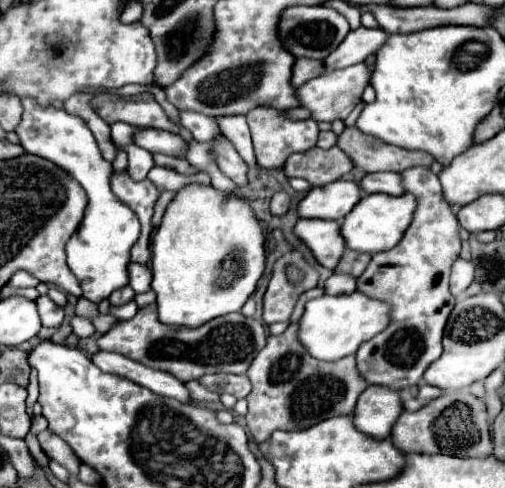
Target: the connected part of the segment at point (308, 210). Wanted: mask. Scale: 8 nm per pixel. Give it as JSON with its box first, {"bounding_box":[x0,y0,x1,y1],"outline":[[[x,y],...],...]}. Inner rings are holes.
{"bounding_box":[299,180,363,220],"outline":[[[337,180],[321,188],[311,188],[299,202],[301,218],[327,218],[341,220],[363,198],[357,182]]]}

